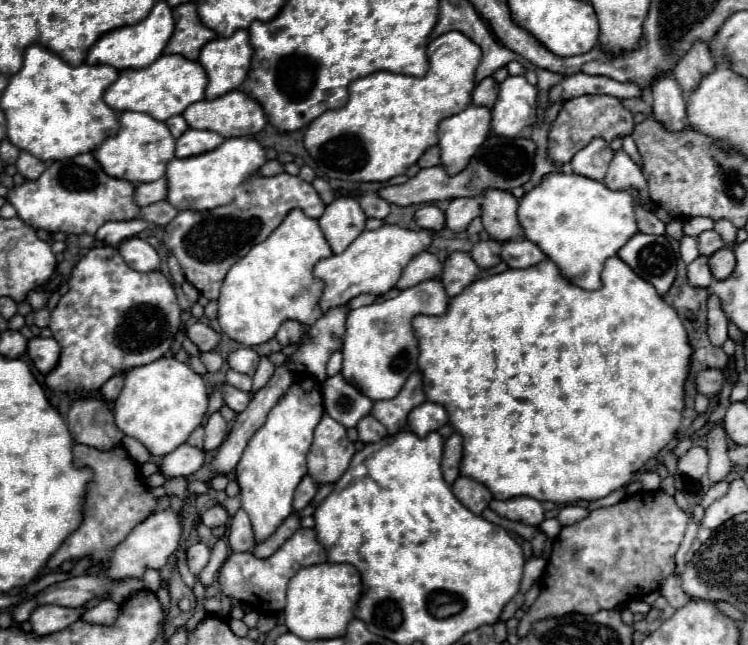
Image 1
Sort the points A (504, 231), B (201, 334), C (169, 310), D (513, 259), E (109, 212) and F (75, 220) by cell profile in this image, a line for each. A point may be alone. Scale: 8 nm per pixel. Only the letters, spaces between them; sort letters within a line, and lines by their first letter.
A
B
C
D
E F

